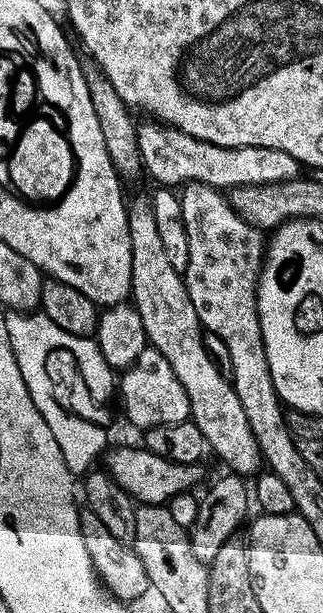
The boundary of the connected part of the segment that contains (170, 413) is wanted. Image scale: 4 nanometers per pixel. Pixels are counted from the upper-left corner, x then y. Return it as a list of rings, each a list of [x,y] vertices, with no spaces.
[[[148,348],[140,356],[140,360],[120,378],[120,402],[126,405],[126,418],[139,432],[152,428],[184,424],[191,421],[188,392],[184,392],[184,384],[172,372],[172,364],[158,350]]]

